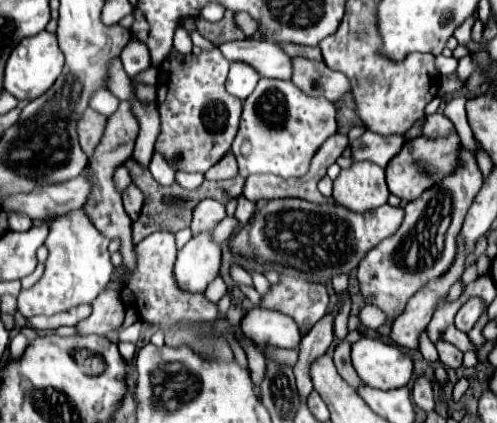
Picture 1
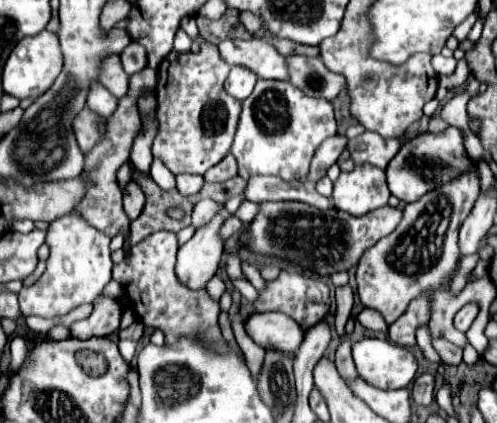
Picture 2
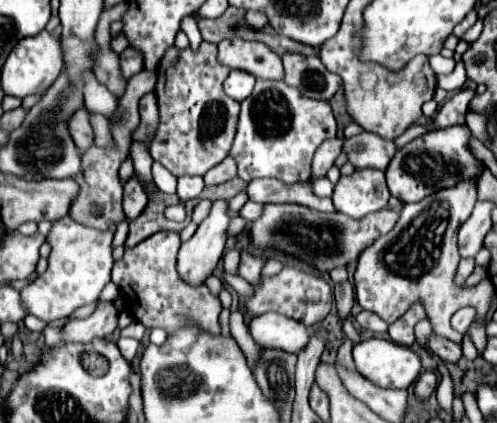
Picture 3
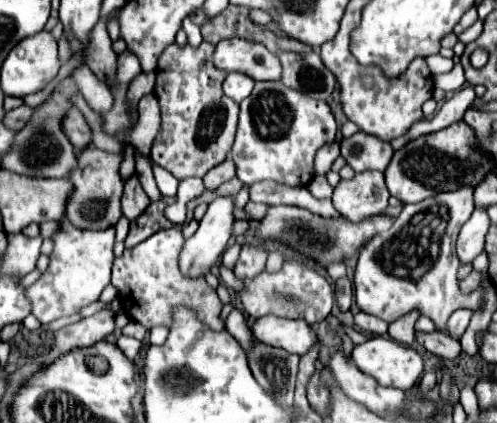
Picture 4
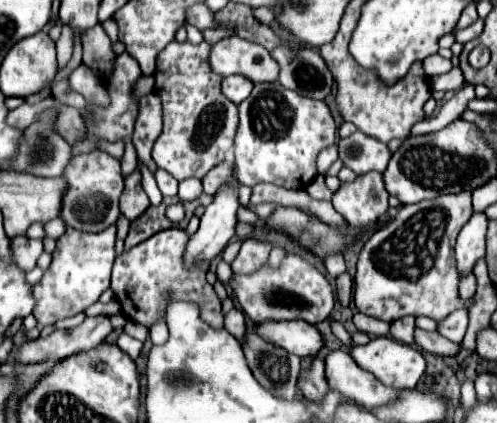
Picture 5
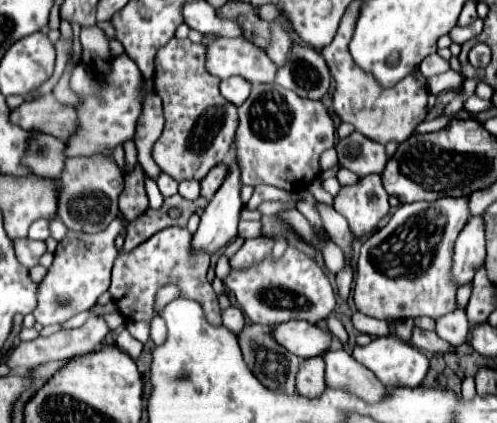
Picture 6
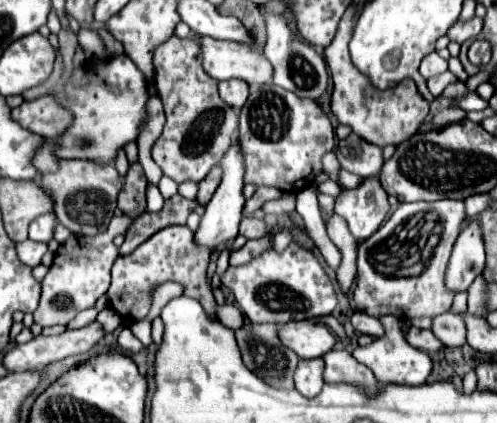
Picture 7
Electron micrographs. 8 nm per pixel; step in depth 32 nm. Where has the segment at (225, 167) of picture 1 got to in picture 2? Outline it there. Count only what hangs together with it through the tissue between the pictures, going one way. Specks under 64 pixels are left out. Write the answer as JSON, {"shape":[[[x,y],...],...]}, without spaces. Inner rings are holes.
{"shape":[[[228,154],[220,164],[216,164],[216,168],[210,168],[204,174],[206,182],[226,182],[232,176],[236,176],[236,160],[232,154]]]}

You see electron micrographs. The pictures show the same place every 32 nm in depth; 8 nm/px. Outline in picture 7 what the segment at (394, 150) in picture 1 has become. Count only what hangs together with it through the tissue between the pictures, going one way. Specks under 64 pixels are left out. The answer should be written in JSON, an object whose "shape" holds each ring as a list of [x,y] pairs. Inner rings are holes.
{"shape":[[[348,136],[338,142],[336,158],[342,170],[348,170],[360,178],[376,176],[382,168],[382,148],[374,144],[364,144],[358,136]]]}

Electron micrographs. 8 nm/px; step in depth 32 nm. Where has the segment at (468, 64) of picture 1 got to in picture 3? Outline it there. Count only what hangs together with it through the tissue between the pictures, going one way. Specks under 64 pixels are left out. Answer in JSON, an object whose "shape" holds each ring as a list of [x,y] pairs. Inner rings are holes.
{"shape":[[[458,62],[456,68],[454,68],[450,74],[436,76],[436,80],[438,80],[438,84],[436,84],[438,88],[444,88],[444,90],[448,90],[448,92],[460,90],[460,88],[464,86],[464,82],[466,82],[466,70],[464,70],[464,64]]]}

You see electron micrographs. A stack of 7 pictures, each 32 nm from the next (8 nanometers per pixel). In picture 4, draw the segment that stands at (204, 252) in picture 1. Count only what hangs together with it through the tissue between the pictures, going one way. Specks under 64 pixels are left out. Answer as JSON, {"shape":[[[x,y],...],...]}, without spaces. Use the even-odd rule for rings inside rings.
{"shape":[[[218,196],[210,202],[200,228],[190,236],[180,254],[180,266],[186,276],[202,276],[226,250],[234,226],[234,198]]]}

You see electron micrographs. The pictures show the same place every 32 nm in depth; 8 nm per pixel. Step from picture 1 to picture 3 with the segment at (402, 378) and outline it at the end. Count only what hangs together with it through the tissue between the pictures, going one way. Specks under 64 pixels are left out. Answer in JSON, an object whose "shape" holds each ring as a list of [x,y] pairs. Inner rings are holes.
{"shape":[[[368,338],[354,344],[354,362],[358,372],[376,380],[380,388],[410,388],[420,372],[420,356],[408,346],[400,346],[386,338]]]}

